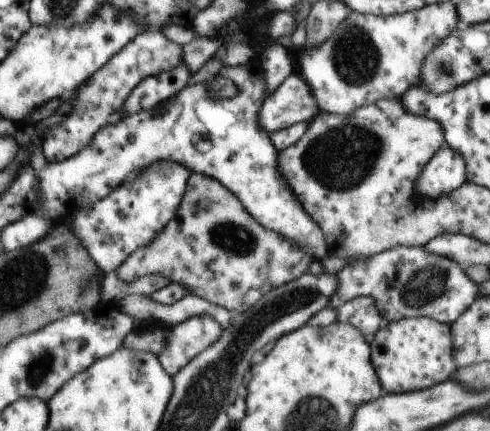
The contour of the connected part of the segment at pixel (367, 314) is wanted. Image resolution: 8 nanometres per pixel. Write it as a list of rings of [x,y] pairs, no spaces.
[[[359,296],[334,308],[336,321],[351,324],[360,330],[370,345],[374,335],[386,325],[385,318],[376,310],[374,298]]]

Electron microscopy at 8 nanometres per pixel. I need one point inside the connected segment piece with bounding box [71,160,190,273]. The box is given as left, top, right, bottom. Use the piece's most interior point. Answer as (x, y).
(111, 230)

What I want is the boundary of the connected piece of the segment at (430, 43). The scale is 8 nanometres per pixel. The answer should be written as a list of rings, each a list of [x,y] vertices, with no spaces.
[[[451,1],[423,6],[418,10],[393,15],[350,14],[338,25],[334,34],[320,46],[305,48],[301,56],[303,79],[310,86],[321,112],[336,115],[349,115],[368,103],[382,99],[398,99],[420,78],[422,60],[430,54],[442,40],[448,38],[460,25],[456,5]]]

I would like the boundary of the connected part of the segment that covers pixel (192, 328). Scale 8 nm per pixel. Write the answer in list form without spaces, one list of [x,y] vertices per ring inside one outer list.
[[[192,316],[180,324],[163,329],[166,344],[157,357],[167,373],[174,375],[200,352],[220,340],[223,328],[212,316]]]

